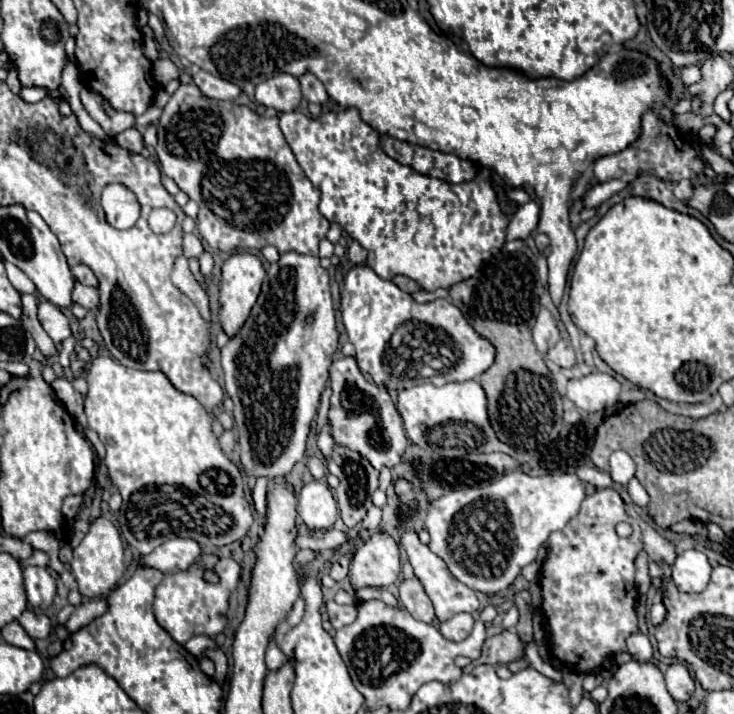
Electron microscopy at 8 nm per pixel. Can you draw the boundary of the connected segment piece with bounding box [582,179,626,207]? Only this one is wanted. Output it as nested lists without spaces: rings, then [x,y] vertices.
[[[612,179],[606,183],[598,183],[596,187],[592,187],[586,195],[584,195],[584,207],[598,207],[600,203],[604,203],[606,199],[610,199],[612,195],[616,195],[618,191],[626,189],[626,181],[622,179]]]

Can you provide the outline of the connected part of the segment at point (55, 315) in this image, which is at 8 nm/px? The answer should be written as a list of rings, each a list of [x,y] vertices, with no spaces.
[[[50,301],[38,303],[38,321],[42,323],[44,331],[52,337],[56,347],[60,347],[60,343],[70,337],[70,323],[68,323],[66,315]]]

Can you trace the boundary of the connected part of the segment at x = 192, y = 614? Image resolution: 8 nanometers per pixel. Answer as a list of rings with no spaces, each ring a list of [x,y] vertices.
[[[222,559],[216,565],[216,573],[220,575],[220,583],[212,585],[202,579],[202,569],[198,565],[192,565],[188,571],[176,571],[162,579],[162,583],[156,587],[154,597],[154,615],[160,627],[180,645],[190,641],[194,635],[208,635],[214,637],[222,633],[226,625],[226,611],[230,593],[236,589],[240,581],[240,565],[234,559]]]

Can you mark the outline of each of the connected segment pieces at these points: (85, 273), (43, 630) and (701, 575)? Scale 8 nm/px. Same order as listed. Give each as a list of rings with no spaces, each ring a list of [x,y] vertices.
[[[76,265],[76,267],[72,267],[72,275],[74,275],[74,279],[76,279],[78,283],[82,283],[82,285],[92,285],[92,287],[98,285],[96,275],[94,275],[92,269],[88,269],[86,265]]]
[[[26,609],[18,621],[32,639],[46,639],[52,633],[50,619],[46,615],[38,615],[30,609]]]
[[[696,549],[680,553],[672,565],[672,579],[676,587],[686,593],[704,591],[710,581],[710,573],[712,567],[708,563],[708,557]]]

